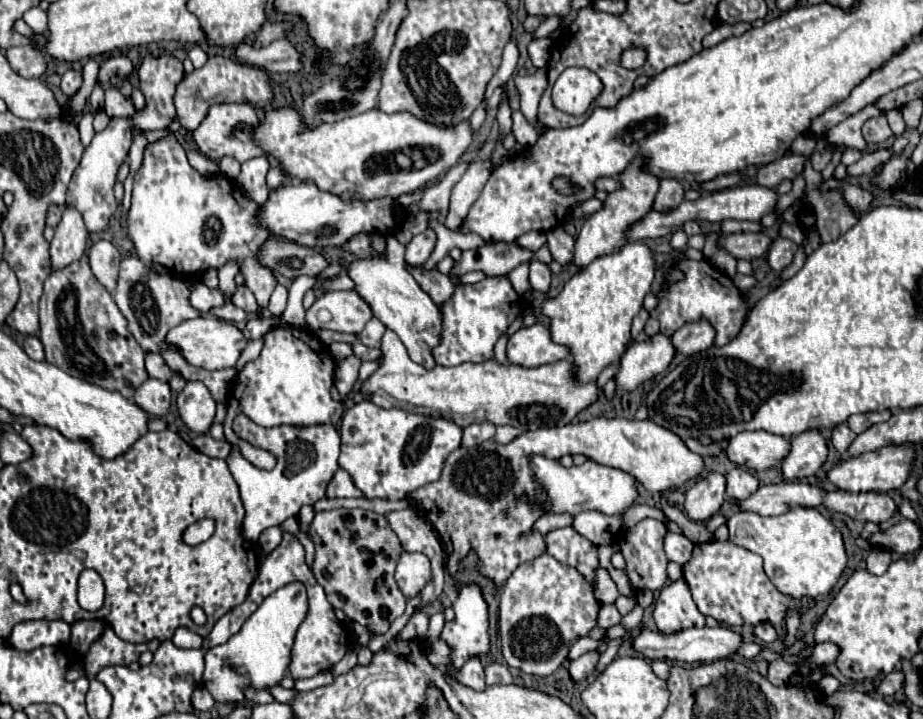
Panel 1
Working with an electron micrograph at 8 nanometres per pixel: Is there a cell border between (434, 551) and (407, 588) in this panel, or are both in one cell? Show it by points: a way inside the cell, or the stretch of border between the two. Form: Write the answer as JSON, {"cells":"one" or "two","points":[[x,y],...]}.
{"cells":"two","points":[[404,551],[423,553],[431,561],[433,579],[421,590],[419,595]]}

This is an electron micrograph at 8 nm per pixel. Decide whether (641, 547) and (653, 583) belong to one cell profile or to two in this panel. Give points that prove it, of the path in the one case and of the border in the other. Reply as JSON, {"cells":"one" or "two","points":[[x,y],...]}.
{"cells":"one","points":[[656,569]]}

